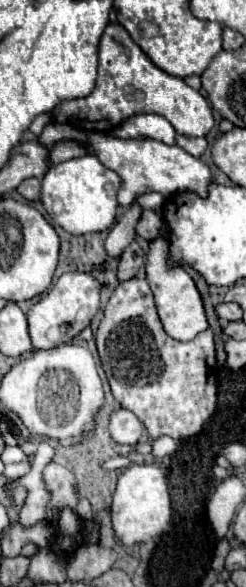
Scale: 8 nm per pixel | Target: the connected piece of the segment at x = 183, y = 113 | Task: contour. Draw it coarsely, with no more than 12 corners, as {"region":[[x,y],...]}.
{"region":[[122,26],[100,40],[98,80],[30,124],[110,132],[162,114],[184,136],[206,136],[214,116],[182,78],[156,68]]}

